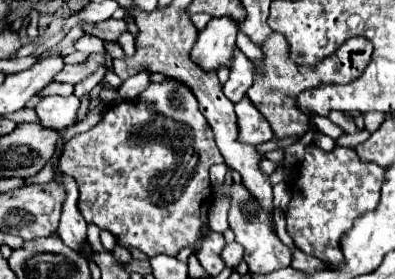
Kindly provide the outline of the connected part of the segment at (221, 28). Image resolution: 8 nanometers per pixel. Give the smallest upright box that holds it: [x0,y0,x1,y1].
[191,17,237,71]

